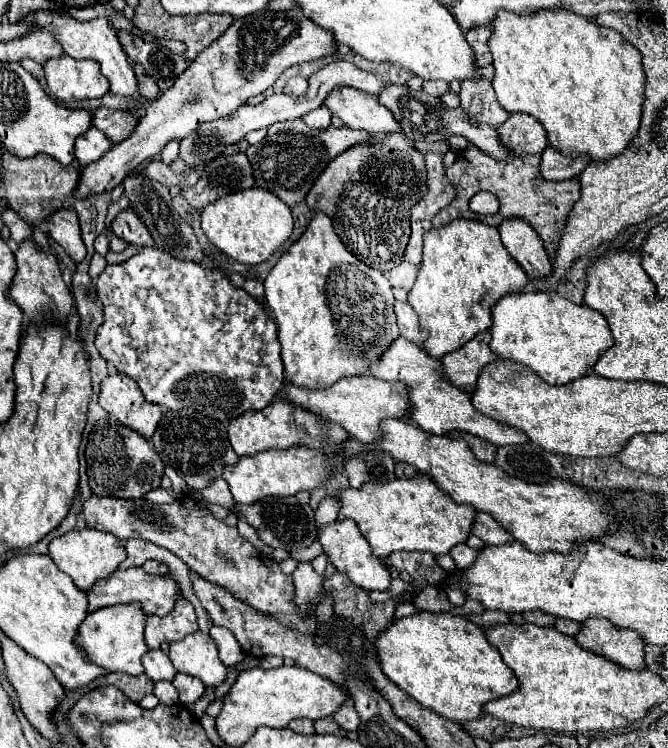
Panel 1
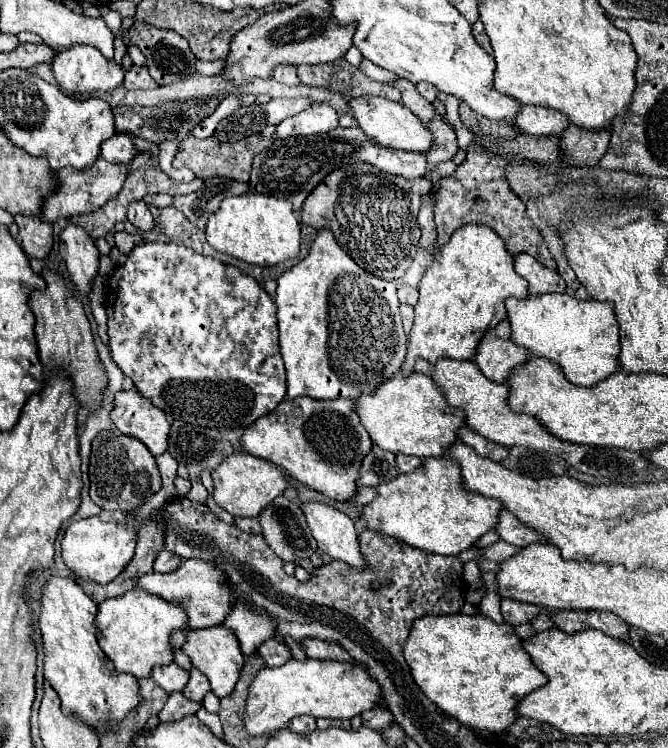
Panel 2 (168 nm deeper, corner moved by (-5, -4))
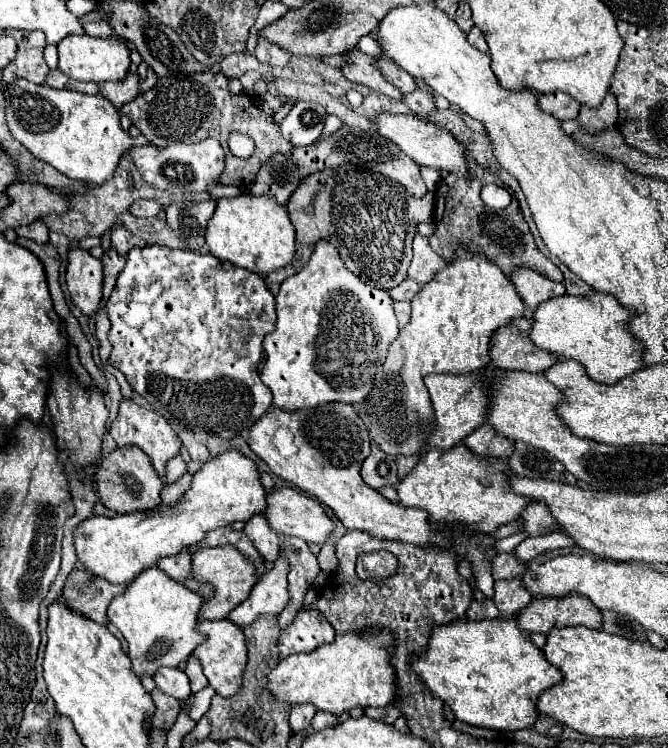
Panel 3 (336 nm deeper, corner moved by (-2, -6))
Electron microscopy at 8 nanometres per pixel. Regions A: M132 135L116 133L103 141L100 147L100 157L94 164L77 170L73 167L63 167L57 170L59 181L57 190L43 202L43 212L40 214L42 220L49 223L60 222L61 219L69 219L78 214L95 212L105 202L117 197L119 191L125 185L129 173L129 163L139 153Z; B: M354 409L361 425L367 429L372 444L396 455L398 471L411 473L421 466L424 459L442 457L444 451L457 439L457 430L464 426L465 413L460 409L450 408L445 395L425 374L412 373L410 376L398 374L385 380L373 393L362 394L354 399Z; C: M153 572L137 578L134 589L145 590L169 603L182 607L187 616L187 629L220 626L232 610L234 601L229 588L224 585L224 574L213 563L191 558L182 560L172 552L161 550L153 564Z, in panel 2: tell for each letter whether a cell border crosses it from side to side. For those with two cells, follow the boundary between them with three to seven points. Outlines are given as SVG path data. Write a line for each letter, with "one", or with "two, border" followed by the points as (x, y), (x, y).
A: two, border (99, 157), (110, 162), (126, 162), (128, 164)
B: two, border (395, 454), (400, 452), (423, 459)
C: two, border (182, 560), (172, 571), (163, 573), (154, 571)

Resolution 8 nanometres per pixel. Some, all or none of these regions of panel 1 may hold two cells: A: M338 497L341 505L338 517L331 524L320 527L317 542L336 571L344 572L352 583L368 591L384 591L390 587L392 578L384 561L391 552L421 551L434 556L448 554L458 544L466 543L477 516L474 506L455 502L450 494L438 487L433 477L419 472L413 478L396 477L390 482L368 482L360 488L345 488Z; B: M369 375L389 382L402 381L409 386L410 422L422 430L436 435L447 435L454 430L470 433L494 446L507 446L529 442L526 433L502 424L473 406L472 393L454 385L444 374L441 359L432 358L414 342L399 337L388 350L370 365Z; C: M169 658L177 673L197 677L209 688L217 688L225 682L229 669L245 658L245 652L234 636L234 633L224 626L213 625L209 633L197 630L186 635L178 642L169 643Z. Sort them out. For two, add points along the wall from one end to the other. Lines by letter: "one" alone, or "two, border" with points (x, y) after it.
A: two, border (338, 517), (350, 518), (356, 524), (358, 531), (367, 542), (371, 551), (383, 562)
B: one
C: two, border (209, 633), (217, 647), (219, 659), (229, 668)

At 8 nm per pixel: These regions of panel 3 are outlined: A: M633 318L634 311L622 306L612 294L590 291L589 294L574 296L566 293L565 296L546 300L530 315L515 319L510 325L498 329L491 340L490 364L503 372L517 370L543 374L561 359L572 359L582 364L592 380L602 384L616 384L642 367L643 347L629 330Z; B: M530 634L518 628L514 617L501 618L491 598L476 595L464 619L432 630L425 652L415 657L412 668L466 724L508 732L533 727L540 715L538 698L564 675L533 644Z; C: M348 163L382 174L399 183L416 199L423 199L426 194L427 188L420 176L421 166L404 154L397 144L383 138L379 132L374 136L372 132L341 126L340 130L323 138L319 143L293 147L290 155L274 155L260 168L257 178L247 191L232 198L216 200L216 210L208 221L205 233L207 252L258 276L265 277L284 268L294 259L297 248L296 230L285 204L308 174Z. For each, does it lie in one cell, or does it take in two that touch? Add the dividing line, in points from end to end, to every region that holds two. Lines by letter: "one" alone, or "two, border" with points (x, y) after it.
A: two, border (530, 315), (532, 322), (529, 329), (529, 337), (536, 345), (550, 351), (559, 360)
B: two, border (500, 616), (480, 620), (465, 618)
C: two, border (246, 191), (254, 195), (271, 195), (279, 204), (284, 206)

